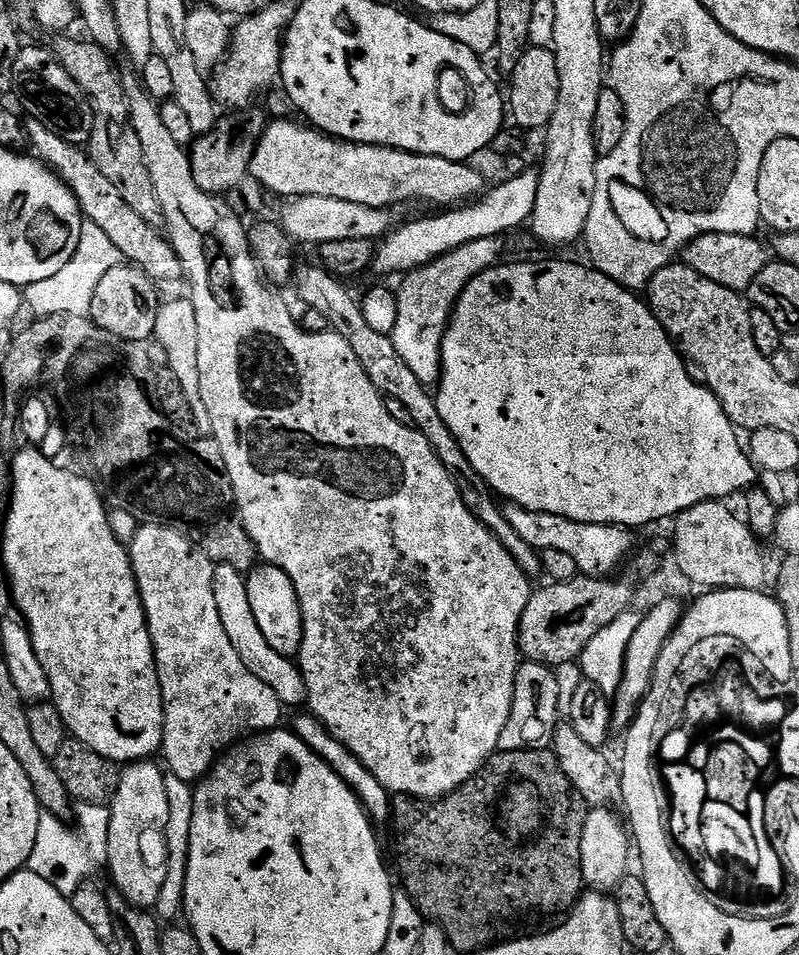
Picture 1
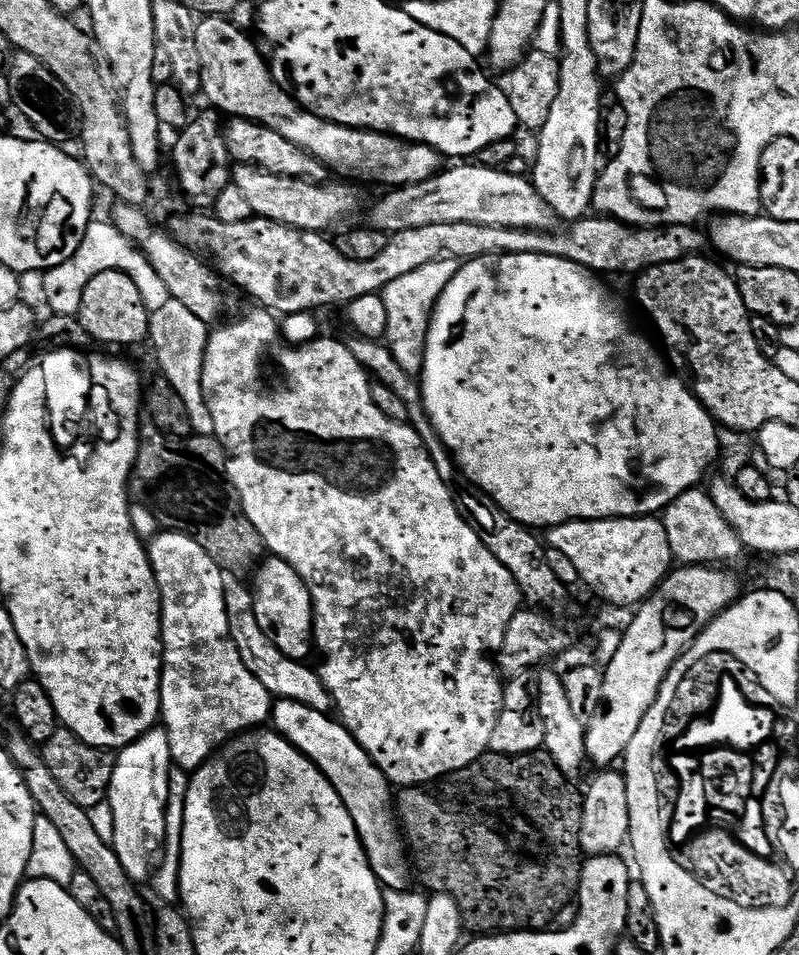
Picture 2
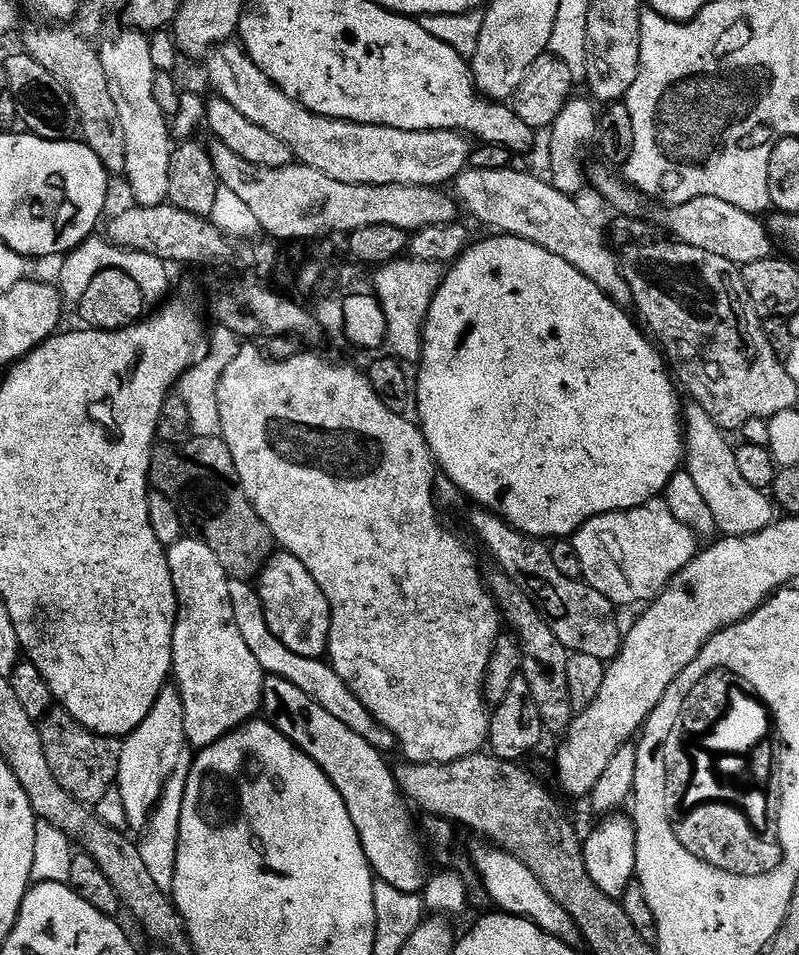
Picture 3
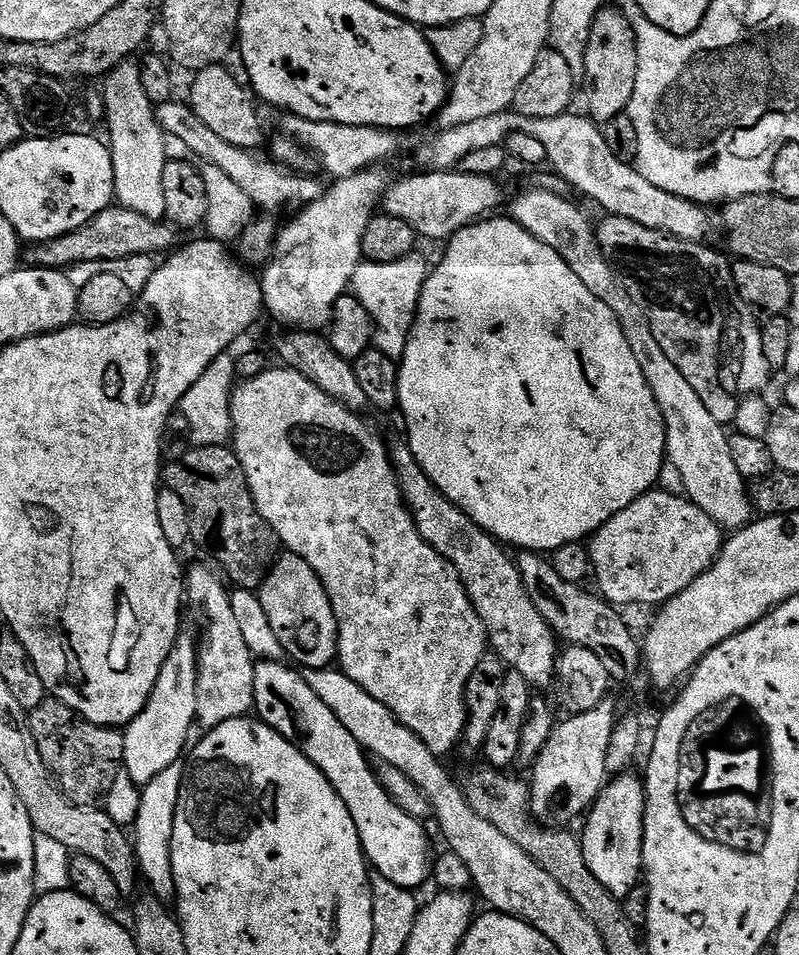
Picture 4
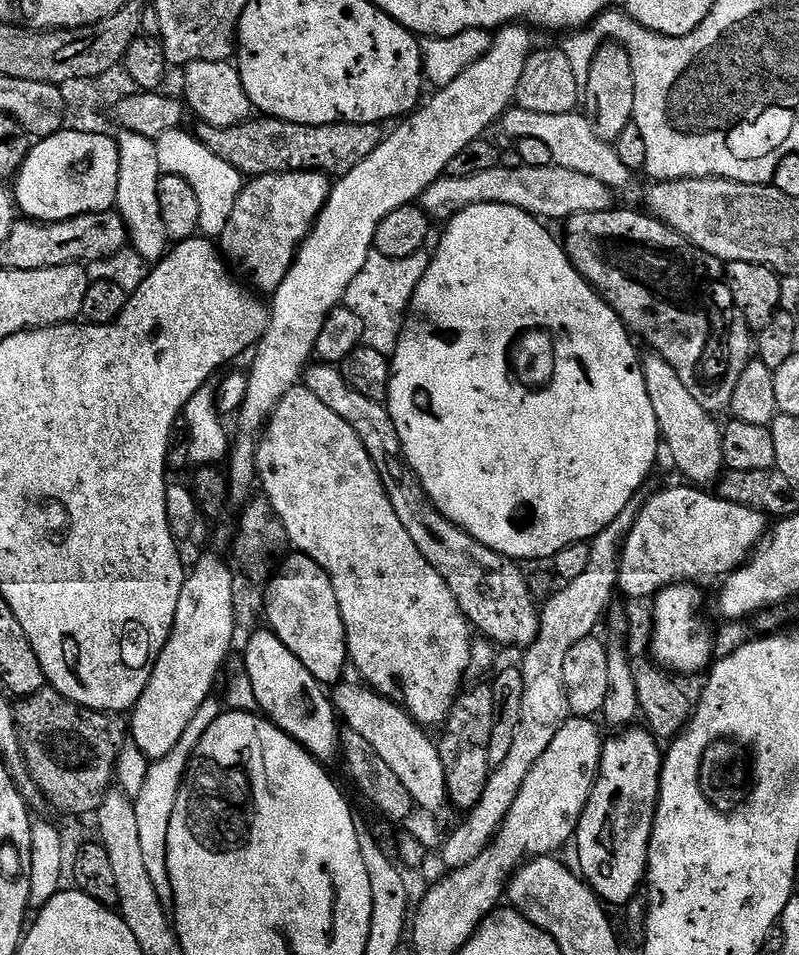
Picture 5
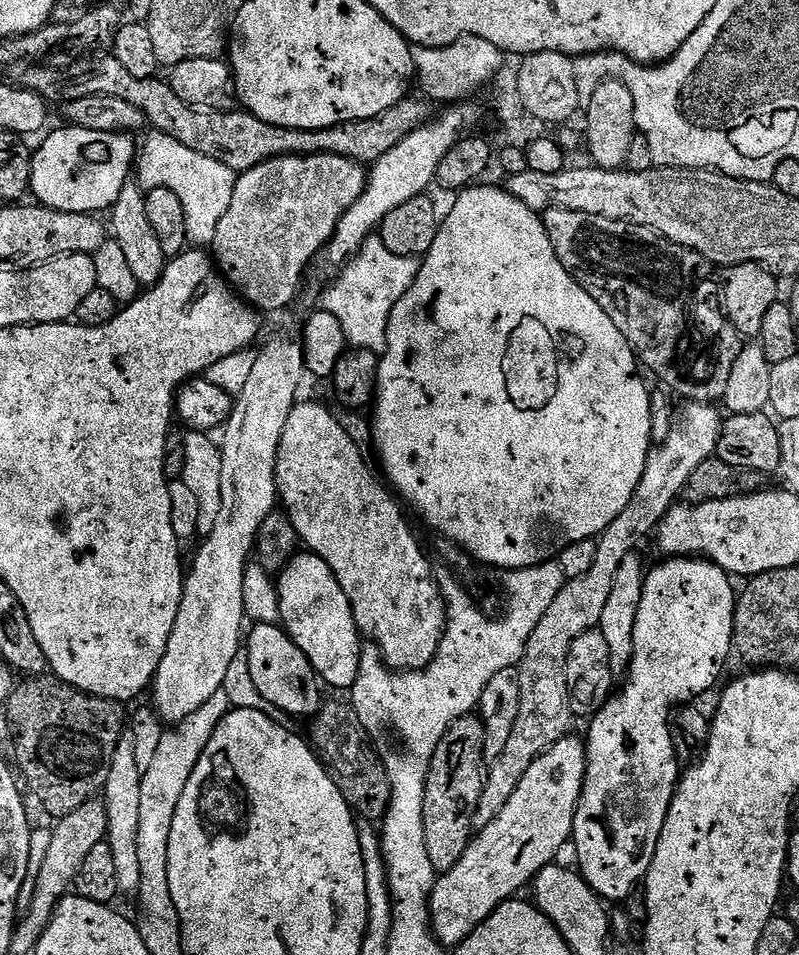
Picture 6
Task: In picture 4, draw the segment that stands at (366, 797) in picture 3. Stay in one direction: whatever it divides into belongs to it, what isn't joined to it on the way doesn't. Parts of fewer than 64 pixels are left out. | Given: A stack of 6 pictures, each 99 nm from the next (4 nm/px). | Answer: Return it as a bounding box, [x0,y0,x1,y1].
[254,659,434,890]

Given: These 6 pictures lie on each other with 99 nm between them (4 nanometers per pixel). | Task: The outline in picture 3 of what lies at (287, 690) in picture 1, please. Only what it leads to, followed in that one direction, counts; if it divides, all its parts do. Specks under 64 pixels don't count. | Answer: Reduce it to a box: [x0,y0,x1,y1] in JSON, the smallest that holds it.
[230,580,397,754]

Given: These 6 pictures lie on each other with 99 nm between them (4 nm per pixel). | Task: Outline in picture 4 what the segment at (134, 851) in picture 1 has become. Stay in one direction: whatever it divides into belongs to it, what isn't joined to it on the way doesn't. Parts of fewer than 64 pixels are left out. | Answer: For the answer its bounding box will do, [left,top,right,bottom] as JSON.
[123,630,197,785]

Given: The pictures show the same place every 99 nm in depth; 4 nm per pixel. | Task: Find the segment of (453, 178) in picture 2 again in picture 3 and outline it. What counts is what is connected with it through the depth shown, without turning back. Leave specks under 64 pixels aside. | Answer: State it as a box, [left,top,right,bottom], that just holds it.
[454,167,633,308]

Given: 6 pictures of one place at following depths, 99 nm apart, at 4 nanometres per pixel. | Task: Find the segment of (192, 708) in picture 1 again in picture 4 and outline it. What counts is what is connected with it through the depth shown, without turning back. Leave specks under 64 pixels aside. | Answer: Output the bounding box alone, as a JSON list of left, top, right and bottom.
[186,564,257,729]

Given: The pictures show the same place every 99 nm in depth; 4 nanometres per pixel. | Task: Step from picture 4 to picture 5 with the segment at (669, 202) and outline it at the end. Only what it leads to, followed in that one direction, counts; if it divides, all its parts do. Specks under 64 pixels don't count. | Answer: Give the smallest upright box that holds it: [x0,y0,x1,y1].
[498,106,634,190]

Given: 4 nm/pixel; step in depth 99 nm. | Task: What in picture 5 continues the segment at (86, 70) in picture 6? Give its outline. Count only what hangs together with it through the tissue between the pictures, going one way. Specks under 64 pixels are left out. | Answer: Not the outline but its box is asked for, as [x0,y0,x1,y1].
[194,116,386,178]

